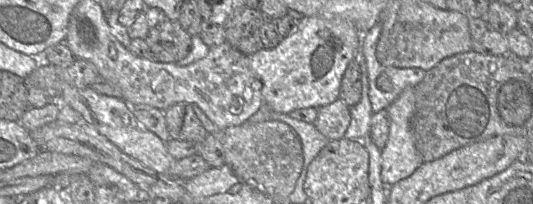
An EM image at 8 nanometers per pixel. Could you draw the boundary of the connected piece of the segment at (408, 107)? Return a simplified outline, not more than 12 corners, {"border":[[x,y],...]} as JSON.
{"border":[[415,91],[387,107],[390,128],[381,151],[381,181],[392,186],[424,161],[411,118]]}

